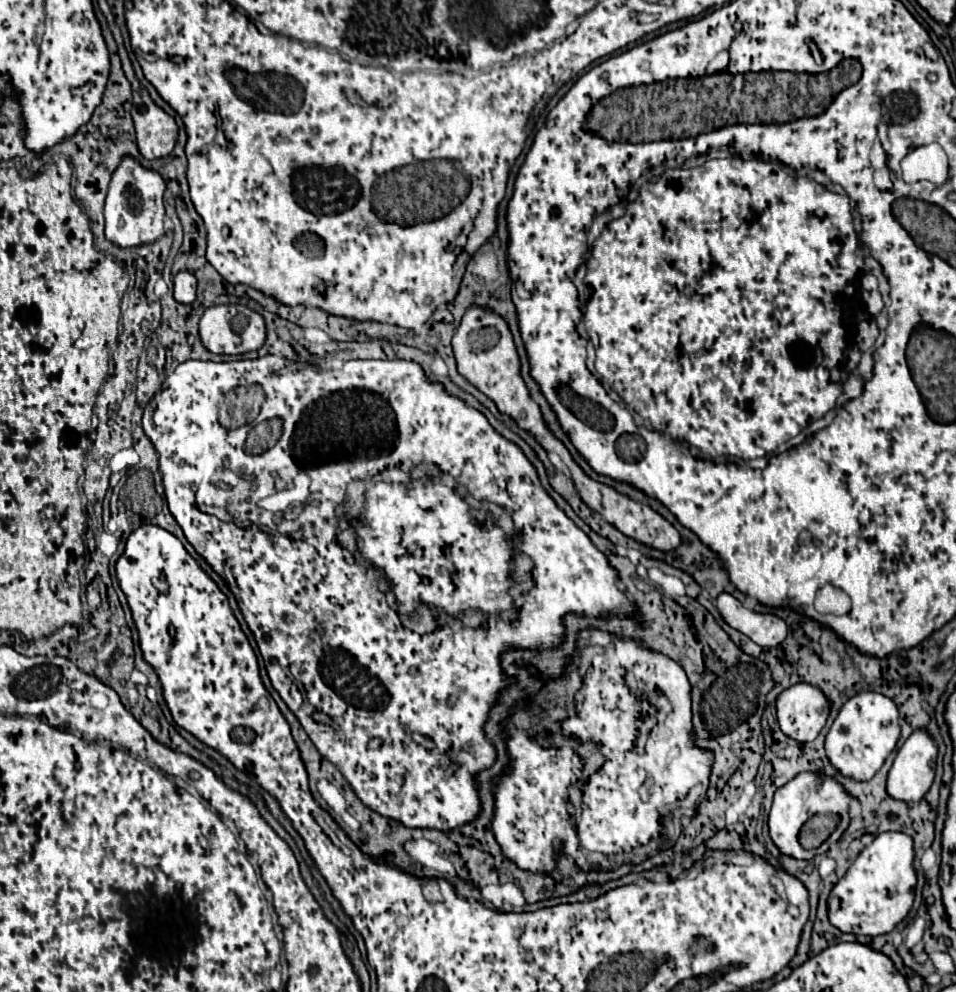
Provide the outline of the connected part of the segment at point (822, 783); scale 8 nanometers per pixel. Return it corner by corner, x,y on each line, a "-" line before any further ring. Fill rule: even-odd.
800,772
796,774
790,782
786,782
784,786
780,786
776,792
774,792
774,802
772,802
772,810
770,810
770,820
768,820
768,826
770,826
770,836
774,840
774,844
784,852
784,854
790,854
794,858
814,858
816,854
824,854
838,838
842,837
844,830
847,829
850,816
849,806
853,801
853,797
844,790
844,786
840,782
836,782
834,778
826,776
826,774
816,774
816,772
-
818,812
836,812
840,814
840,824
836,828
836,832
830,834
830,838
814,850
804,850
798,842
798,834
800,834
800,828
802,824
818,814

